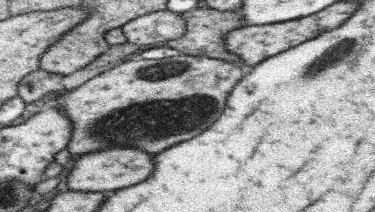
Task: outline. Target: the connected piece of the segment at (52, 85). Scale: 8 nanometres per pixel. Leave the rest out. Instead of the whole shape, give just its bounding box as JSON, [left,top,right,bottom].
[18,70,63,103]

